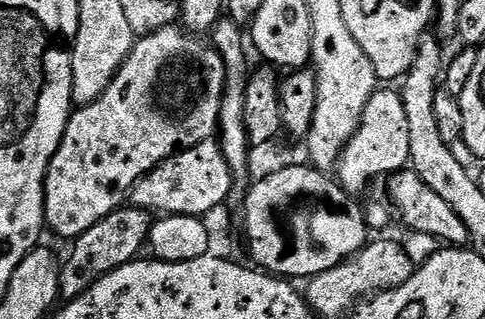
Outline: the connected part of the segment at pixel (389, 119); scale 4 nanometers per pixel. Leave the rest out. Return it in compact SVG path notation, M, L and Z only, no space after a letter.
M379 88L371 97L366 111L363 112L359 130L344 148L337 165L336 175L340 184L353 195L360 194L371 179L391 176L401 172L409 164L410 133L405 104L402 103L399 92L390 89L393 88Z

